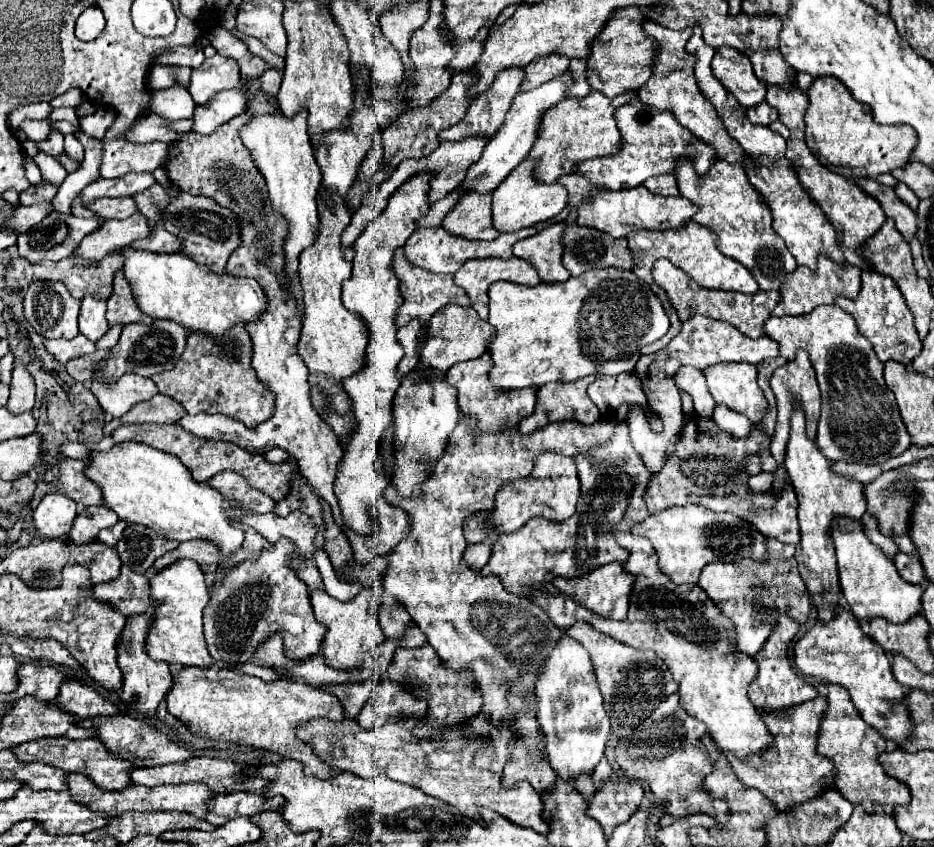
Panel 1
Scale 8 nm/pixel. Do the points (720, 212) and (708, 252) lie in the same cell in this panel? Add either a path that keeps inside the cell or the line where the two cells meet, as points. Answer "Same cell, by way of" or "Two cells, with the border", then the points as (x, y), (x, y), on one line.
Two cells, with the border (691, 220), (710, 229), (710, 231), (717, 235), (718, 249), (724, 255), (744, 265), (759, 285), (759, 290)

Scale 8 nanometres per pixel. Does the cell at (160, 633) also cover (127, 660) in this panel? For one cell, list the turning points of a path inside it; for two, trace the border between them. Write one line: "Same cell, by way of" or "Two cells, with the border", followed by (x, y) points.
Two cells, with the border (150, 599), (156, 600), (159, 602), (159, 605), (154, 615), (154, 622), (145, 640), (145, 652), (154, 661), (169, 664)

